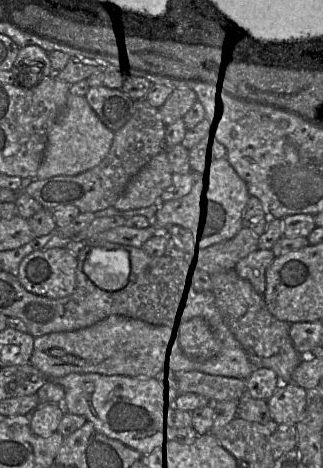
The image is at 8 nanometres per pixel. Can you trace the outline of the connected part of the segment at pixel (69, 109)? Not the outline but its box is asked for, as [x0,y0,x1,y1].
[35,94,114,179]

